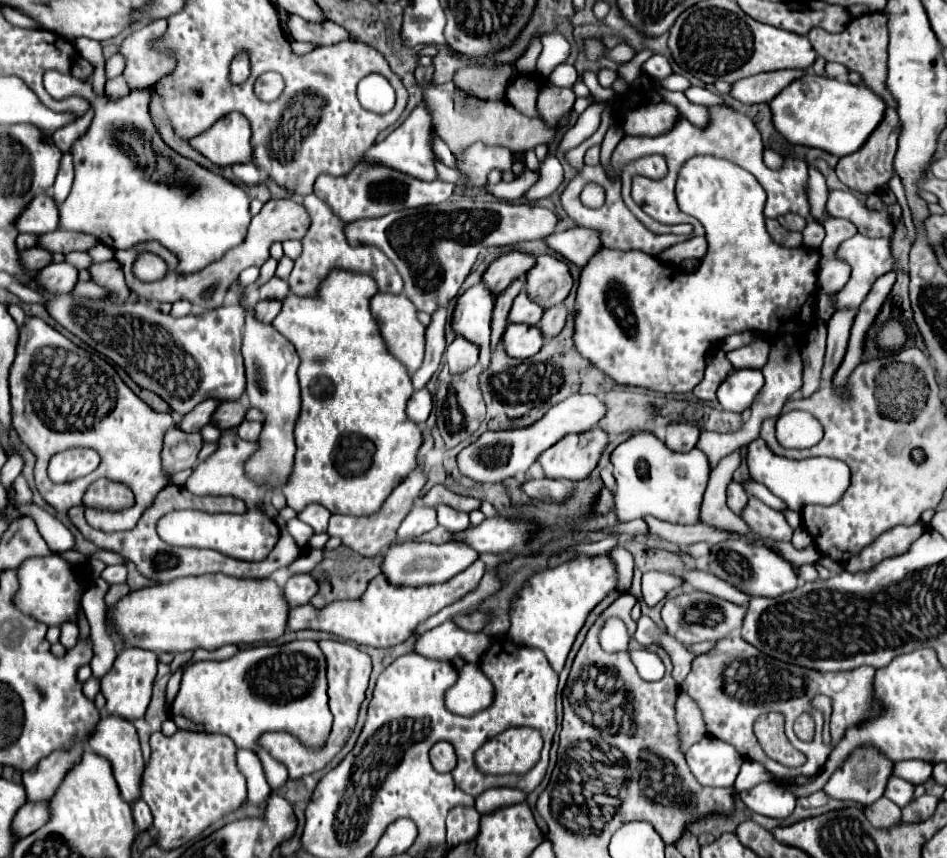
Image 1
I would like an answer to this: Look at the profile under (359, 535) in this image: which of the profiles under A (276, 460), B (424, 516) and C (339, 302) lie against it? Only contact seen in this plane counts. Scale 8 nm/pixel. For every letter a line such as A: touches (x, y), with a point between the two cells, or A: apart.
A: apart
B: touches (402, 521)
C: touches (393, 490)

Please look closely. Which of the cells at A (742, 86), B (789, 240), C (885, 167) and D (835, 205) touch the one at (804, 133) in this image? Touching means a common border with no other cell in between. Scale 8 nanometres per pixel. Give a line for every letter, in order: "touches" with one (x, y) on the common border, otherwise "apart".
A: touches (788, 85)
B: apart
C: touches (867, 140)
D: apart

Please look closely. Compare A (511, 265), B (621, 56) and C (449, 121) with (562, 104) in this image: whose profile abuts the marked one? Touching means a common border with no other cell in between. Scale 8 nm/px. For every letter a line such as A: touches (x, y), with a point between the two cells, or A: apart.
A: apart
B: apart
C: touches (547, 124)

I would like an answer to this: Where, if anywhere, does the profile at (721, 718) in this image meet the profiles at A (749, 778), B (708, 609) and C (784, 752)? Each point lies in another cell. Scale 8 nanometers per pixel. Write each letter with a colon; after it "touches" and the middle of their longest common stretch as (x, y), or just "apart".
A: touches (761, 767)
B: touches (728, 635)
C: touches (786, 738)

